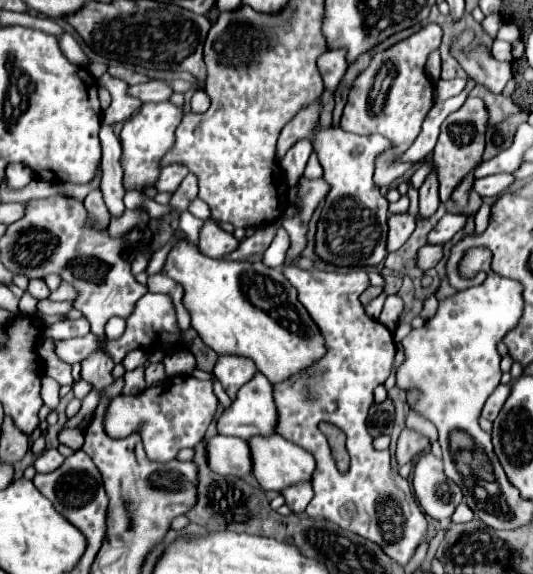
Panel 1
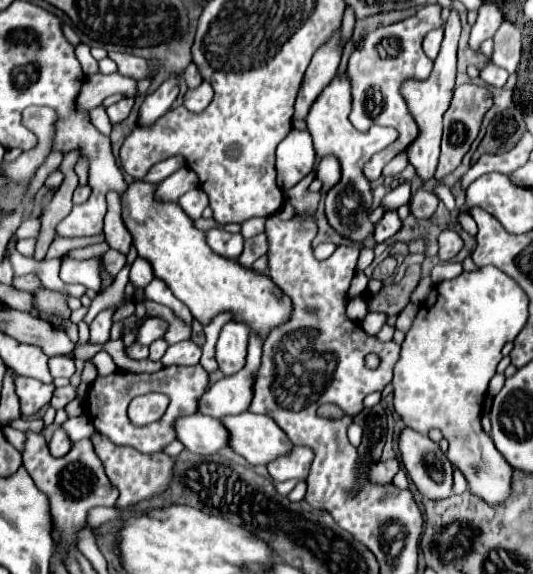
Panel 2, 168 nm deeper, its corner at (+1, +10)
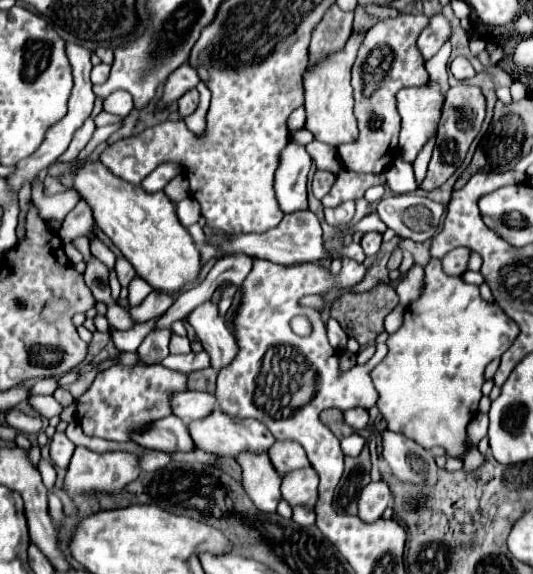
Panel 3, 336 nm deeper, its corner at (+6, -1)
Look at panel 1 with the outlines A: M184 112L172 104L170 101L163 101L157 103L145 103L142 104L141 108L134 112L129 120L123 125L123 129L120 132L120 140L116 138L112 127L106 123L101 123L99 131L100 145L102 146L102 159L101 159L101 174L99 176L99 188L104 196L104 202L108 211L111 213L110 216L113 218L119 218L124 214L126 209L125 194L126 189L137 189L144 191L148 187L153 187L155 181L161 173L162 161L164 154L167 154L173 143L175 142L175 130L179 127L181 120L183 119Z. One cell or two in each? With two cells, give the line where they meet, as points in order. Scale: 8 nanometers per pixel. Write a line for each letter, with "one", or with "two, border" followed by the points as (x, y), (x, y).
A: two, border (120, 140), (120, 164), (123, 170), (122, 184), (126, 188)

